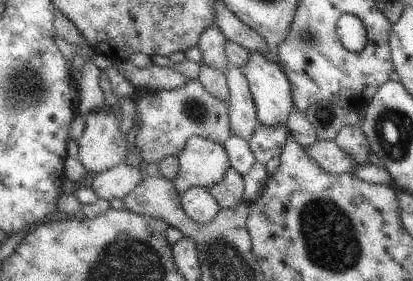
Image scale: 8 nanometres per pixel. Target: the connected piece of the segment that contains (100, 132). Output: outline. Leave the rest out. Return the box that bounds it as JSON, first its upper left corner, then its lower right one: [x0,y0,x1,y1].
[77,101,131,174]

